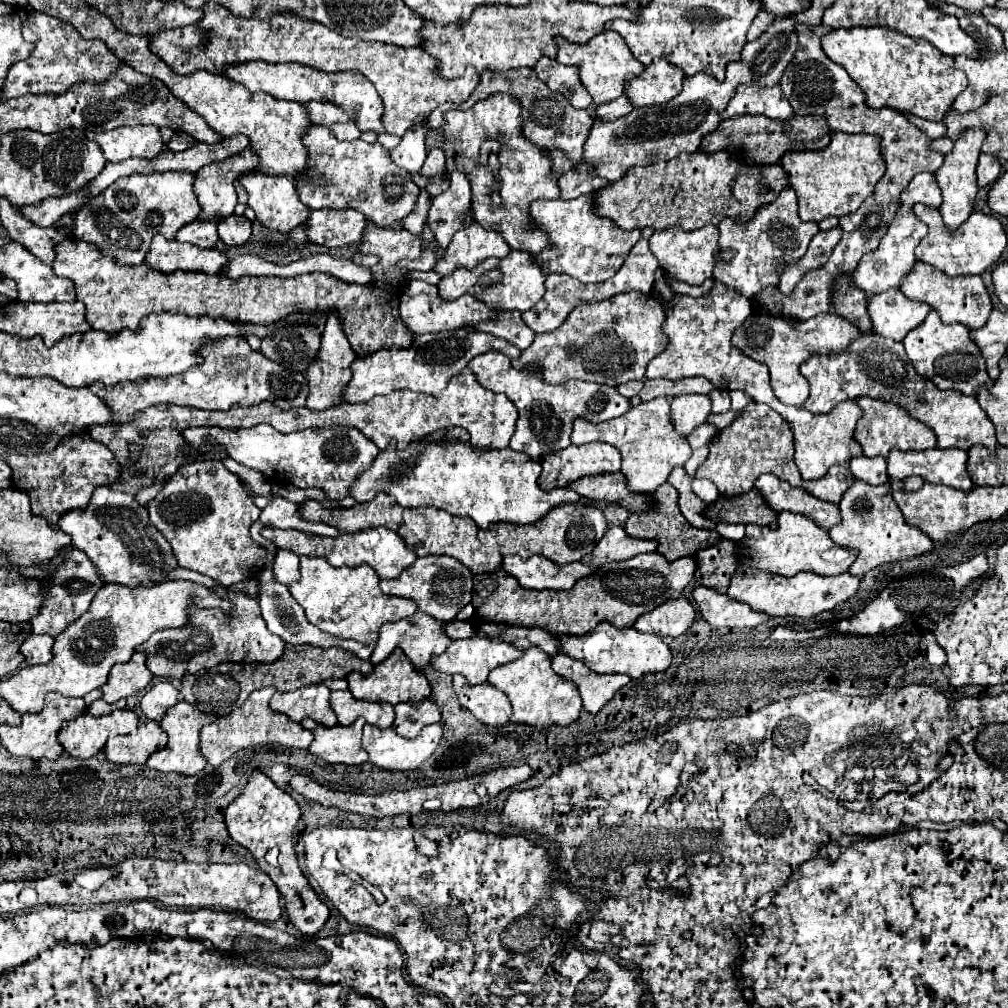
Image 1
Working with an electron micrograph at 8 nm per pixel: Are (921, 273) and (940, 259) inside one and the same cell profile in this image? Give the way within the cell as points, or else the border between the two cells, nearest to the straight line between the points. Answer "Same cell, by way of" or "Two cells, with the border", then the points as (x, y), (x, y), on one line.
Two cells, with the border (916, 261), (928, 263), (933, 269), (942, 271), (949, 277), (959, 275), (981, 276)

